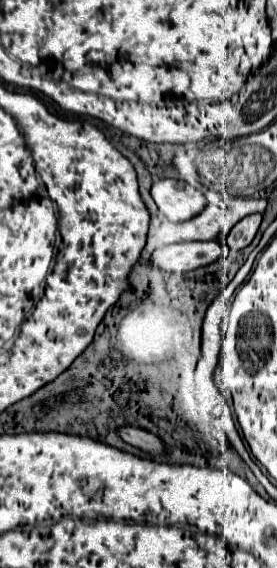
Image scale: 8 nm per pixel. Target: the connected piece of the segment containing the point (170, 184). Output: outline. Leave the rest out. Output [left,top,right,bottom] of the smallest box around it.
[152,179,206,221]

